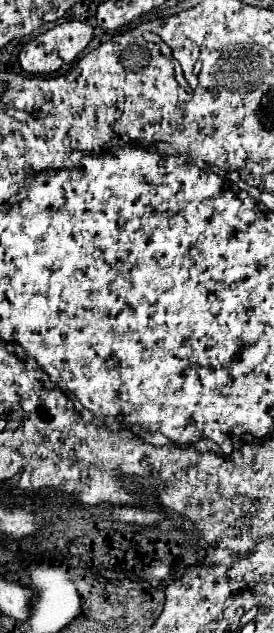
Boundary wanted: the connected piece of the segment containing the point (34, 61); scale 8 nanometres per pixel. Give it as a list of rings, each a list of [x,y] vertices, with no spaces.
[[[68,21],[56,25],[22,47],[18,55],[20,67],[30,75],[54,73],[62,65],[72,63],[90,41],[92,27],[88,23]]]

